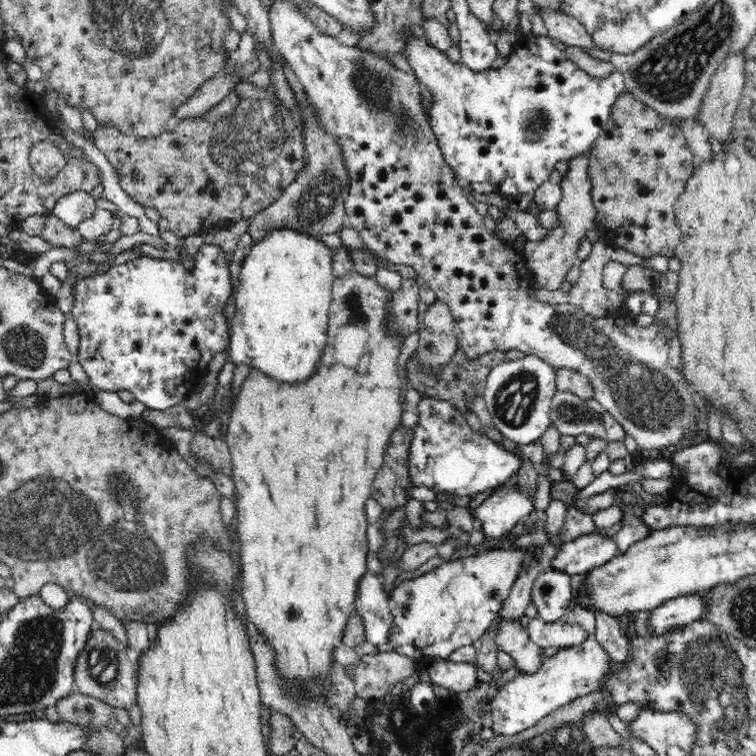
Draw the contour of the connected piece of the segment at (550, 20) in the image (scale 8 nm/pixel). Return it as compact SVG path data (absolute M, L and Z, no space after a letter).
M535 9L535 12L544 21L551 39L556 38L569 47L595 48L589 32L573 16L561 10L546 13L544 10Z

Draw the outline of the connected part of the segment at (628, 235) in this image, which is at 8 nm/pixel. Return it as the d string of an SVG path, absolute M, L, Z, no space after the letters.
M625 91L618 96L608 124L602 129L586 157L587 180L590 180L590 196L597 211L596 226L600 239L636 256L651 257L660 254L672 257L674 248L682 242L682 233L676 223L676 204L695 169L695 158L681 127L670 124L667 117Z

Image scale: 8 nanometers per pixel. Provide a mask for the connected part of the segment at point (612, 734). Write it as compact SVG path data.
M602 710L588 712L581 719L584 723L585 738L591 742L591 749L620 748L628 745L610 725L608 718L603 716Z

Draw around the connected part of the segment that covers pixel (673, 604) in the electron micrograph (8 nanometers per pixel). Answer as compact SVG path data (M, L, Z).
M700 593L667 600L656 609L652 609L650 614L654 636L663 635L675 626L684 626L701 620L704 613L705 604Z

